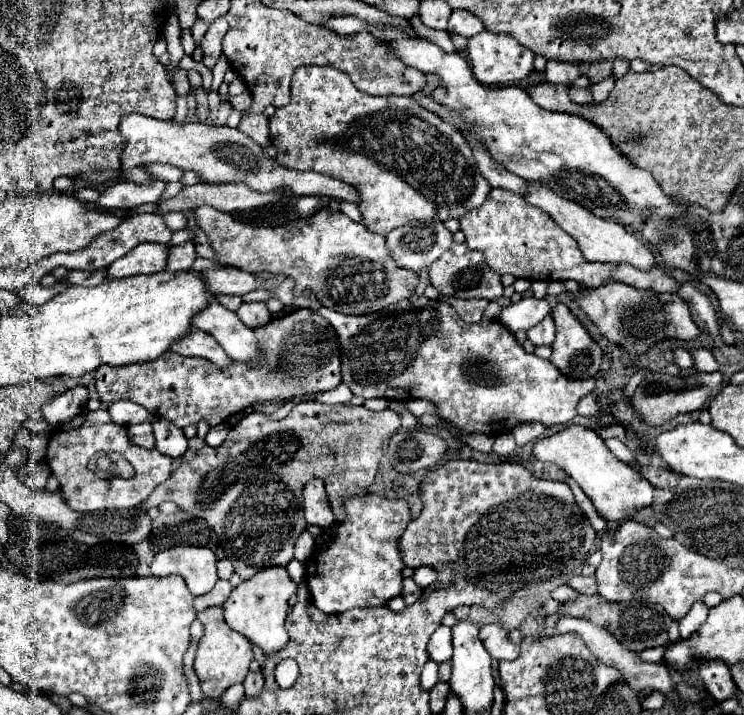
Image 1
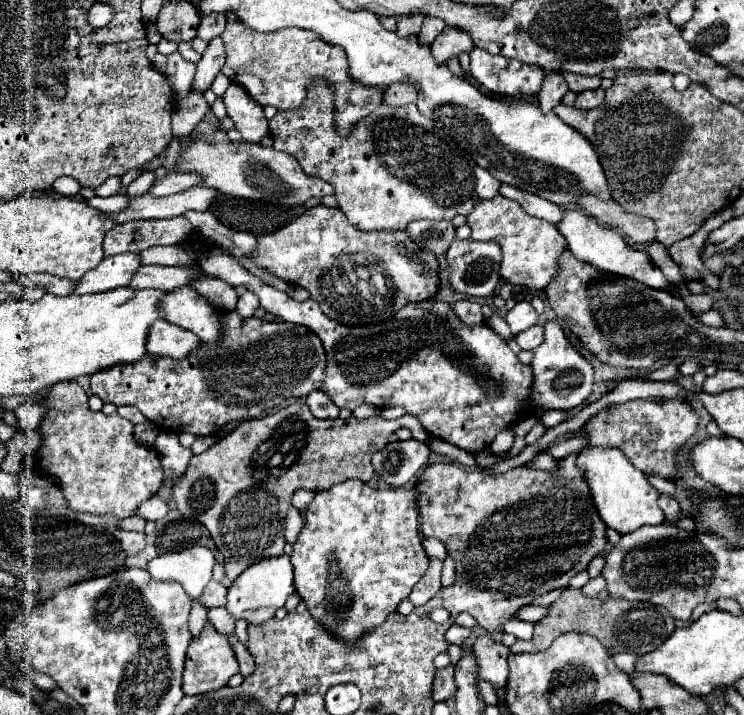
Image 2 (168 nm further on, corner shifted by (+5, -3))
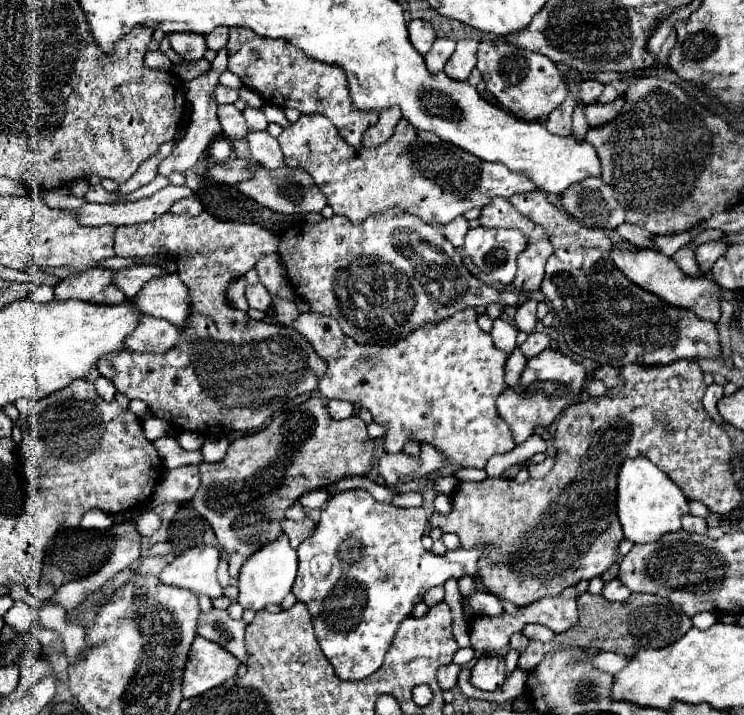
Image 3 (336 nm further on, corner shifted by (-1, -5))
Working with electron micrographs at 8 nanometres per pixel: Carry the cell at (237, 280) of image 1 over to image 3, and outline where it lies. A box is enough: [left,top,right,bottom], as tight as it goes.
[114,265,168,299]

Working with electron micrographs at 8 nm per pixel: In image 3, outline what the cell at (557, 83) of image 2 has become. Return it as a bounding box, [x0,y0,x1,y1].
[546,91,576,135]

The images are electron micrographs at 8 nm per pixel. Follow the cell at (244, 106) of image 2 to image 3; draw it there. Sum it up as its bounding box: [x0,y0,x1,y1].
[240,87,264,109]

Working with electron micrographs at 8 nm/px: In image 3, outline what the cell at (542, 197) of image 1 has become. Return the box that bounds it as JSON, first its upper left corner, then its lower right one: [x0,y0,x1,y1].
[610,245,720,323]

